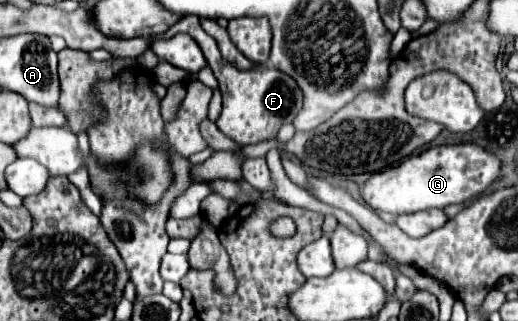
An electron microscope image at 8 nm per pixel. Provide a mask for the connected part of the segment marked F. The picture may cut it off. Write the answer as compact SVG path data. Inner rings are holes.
M184 16L180 18L172 28L168 28L160 38L170 38L176 34L190 34L196 44L202 48L208 66L214 70L214 76L218 80L218 88L222 92L222 112L216 120L216 126L228 136L232 138L236 144L240 146L248 146L248 144L258 144L270 138L276 138L278 130L282 124L288 124L296 118L296 114L302 108L302 90L298 88L298 84L284 72L274 70L274 68L254 68L254 70L238 70L234 68L230 62L226 62L214 42L214 38L210 38L202 26L200 26L200 18L198 16Z

